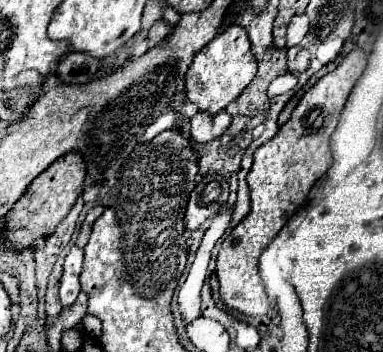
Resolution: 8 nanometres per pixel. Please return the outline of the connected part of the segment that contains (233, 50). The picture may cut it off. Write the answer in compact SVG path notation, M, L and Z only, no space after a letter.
M229 26L225 32L217 34L193 60L191 68L187 70L187 98L209 114L221 112L227 108L231 100L235 100L243 88L255 78L257 60L251 52L251 42L243 26Z

